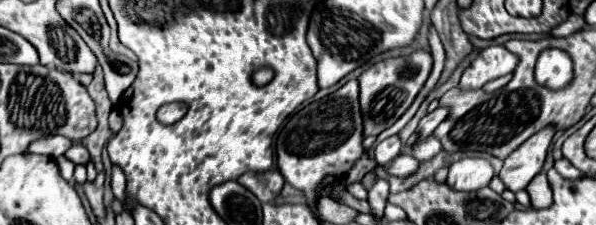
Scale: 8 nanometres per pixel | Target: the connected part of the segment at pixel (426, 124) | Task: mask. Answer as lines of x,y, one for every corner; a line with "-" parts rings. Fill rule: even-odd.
439,106
437,110
433,110
433,112
429,112
427,116
423,116
423,120
419,122
419,130
421,130
421,138
425,138
425,136
429,136
429,134
433,134
433,130
447,118
447,114
449,114
449,108
443,108
443,106

